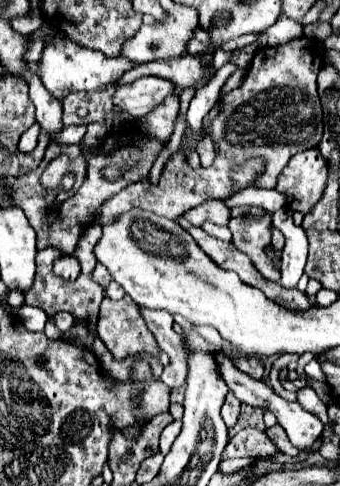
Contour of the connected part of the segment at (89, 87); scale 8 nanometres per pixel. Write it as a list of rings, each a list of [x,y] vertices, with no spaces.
[[[57,34],[52,45],[46,45],[38,71],[48,93],[52,93],[56,99],[64,99],[72,91],[94,91],[108,87],[112,81],[120,79],[120,73],[126,73],[132,67],[136,67],[136,63],[128,61],[126,57],[106,57],[100,51],[86,49],[68,41],[64,34]]]

